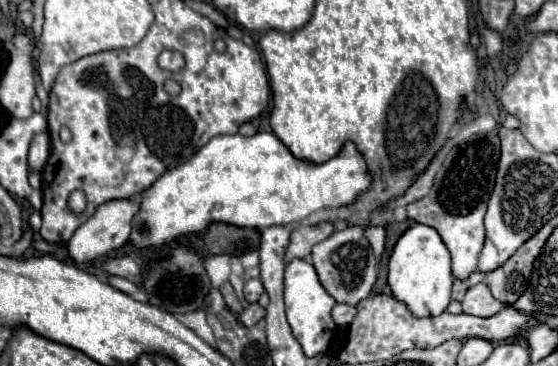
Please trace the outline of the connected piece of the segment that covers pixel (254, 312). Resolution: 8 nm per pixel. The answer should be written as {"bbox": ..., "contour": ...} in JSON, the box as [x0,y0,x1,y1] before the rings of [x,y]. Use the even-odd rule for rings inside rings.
{"bbox":[238,304,266,326],"contour":[[[250,304],[238,318],[244,326],[254,326],[256,322],[260,322],[266,316],[266,310],[260,304]]]}

